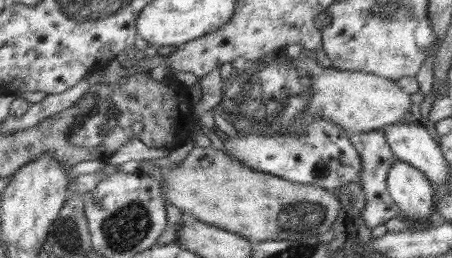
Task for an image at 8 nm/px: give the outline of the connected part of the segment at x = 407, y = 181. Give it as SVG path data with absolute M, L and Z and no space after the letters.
M394 159L388 169L385 185L389 197L398 207L401 218L412 222L428 221L435 211L435 196L428 179L410 164Z

